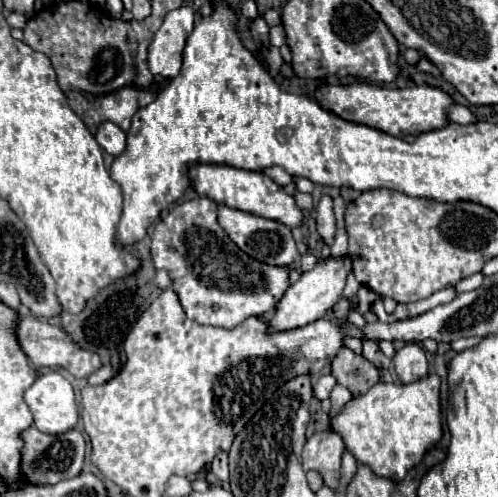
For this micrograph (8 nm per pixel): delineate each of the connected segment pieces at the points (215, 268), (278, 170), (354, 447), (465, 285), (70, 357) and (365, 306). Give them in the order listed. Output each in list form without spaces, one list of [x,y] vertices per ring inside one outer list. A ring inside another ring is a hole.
[[[208,197],[174,205],[154,227],[152,261],[156,269],[170,273],[174,291],[190,319],[232,329],[252,315],[260,317],[272,311],[290,283],[286,267],[270,267],[242,253],[218,225],[216,211],[218,205]]]
[[[268,167],[268,169],[264,169],[264,173],[266,173],[270,179],[274,179],[274,183],[278,183],[280,187],[284,187],[284,185],[288,185],[288,183],[292,181],[292,177],[290,177],[282,167]]]
[[[428,375],[410,385],[376,383],[364,395],[352,397],[342,411],[332,417],[330,429],[342,437],[346,451],[352,453],[358,463],[368,465],[378,477],[402,481],[442,437],[440,379],[438,375]]]
[[[476,273],[476,275],[472,275],[472,277],[466,277],[464,281],[460,281],[460,283],[456,283],[454,285],[454,289],[456,289],[456,293],[464,293],[464,291],[474,291],[474,289],[478,289],[480,285],[482,285],[482,275],[480,273]]]
[[[22,317],[20,323],[18,323],[18,341],[24,349],[24,353],[28,355],[28,359],[36,365],[36,367],[62,367],[62,369],[68,369],[76,379],[86,379],[92,375],[92,371],[100,369],[102,363],[100,363],[100,357],[98,353],[92,353],[92,351],[86,351],[82,347],[78,347],[62,327],[56,327],[56,325],[50,325],[46,321],[40,321],[36,317]]]
[[[360,287],[360,291],[358,291],[358,299],[360,299],[360,305],[356,307],[356,311],[366,313],[366,311],[370,309],[372,301],[376,301],[376,299],[378,299],[378,295],[376,295],[374,291],[370,291],[368,287]]]

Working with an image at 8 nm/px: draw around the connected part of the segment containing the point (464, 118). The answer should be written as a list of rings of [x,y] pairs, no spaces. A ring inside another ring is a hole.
[[[452,105],[448,109],[448,121],[450,123],[460,123],[460,125],[468,125],[468,123],[474,123],[474,115],[468,107],[462,107],[462,105]]]

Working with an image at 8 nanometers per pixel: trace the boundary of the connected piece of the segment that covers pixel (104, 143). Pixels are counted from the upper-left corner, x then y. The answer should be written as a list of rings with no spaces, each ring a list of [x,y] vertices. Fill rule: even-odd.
[[[108,121],[98,127],[96,141],[112,157],[118,157],[126,149],[126,133],[118,125],[108,123]]]

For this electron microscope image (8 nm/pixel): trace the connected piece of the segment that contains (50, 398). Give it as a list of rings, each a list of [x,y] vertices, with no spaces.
[[[56,371],[40,375],[24,393],[24,401],[34,415],[34,425],[42,433],[60,435],[78,421],[78,405],[72,385]]]

